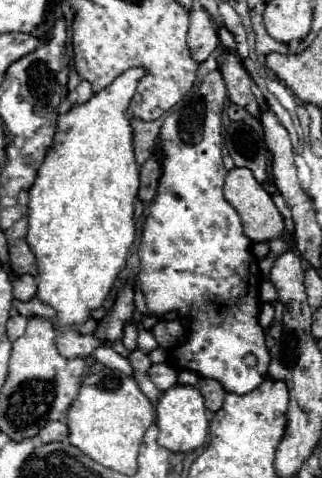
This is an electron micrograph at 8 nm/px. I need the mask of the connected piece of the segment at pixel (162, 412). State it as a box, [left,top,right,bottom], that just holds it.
[156,384,208,452]

